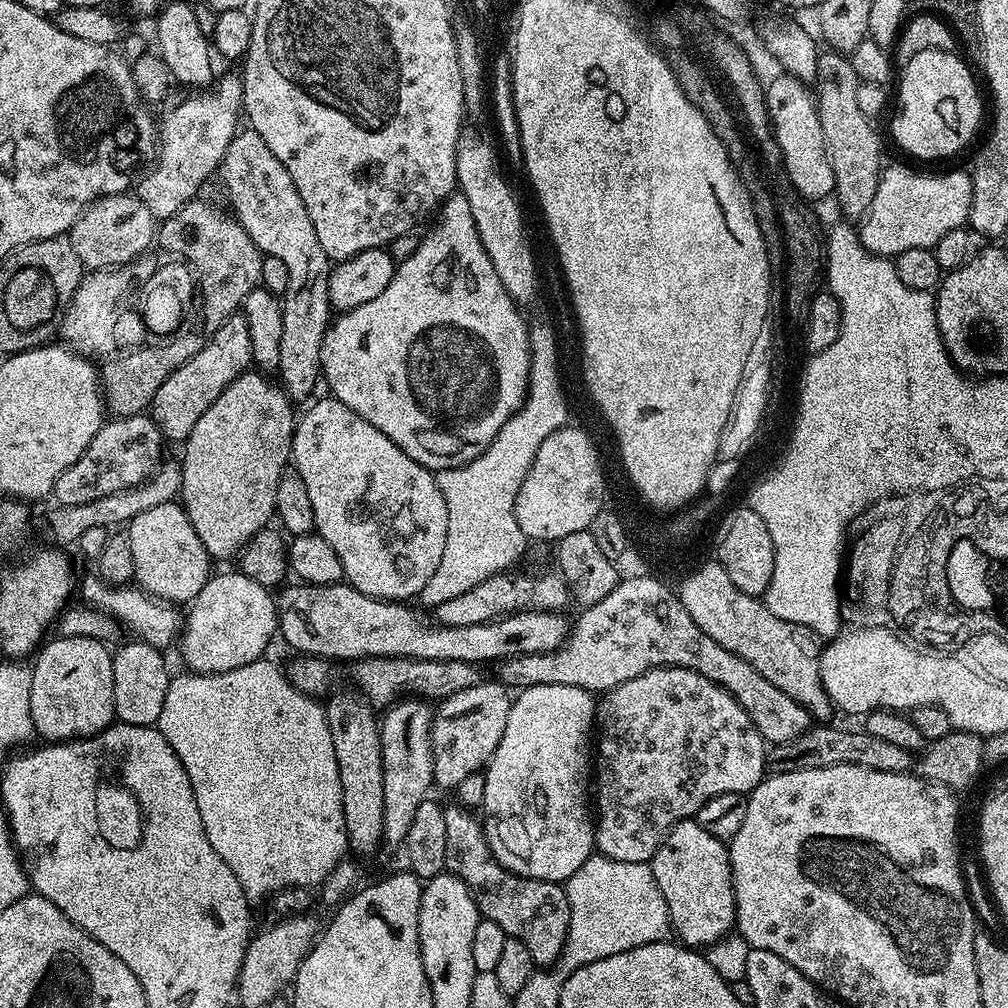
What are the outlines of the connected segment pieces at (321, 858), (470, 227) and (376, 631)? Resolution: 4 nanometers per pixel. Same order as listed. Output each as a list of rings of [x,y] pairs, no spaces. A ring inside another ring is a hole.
[[[268,658],[252,661],[248,665],[240,666],[238,669],[228,670],[225,673],[202,673],[196,675],[195,672],[188,670],[184,674],[185,676],[173,675],[169,679],[168,689],[166,690],[166,702],[162,702],[162,714],[160,715],[158,727],[162,735],[166,738],[166,742],[170,742],[170,746],[178,754],[178,758],[190,778],[190,786],[194,790],[194,802],[198,802],[198,814],[202,814],[202,826],[206,830],[206,838],[210,838],[210,846],[214,846],[214,850],[218,850],[218,858],[222,858],[222,862],[226,862],[226,866],[230,866],[230,870],[234,870],[234,878],[238,878],[238,882],[242,886],[244,893],[248,895],[249,901],[256,902],[256,900],[262,898],[264,900],[269,894],[276,893],[282,888],[304,887],[312,890],[317,886],[323,885],[329,874],[340,865],[340,861],[345,859],[346,853],[349,851],[348,835],[346,834],[346,818],[342,810],[342,778],[338,778],[338,758],[334,758],[334,742],[330,739],[330,726],[328,725],[328,714],[325,705],[319,699],[302,694],[302,690],[298,690],[290,683],[285,669],[281,665],[279,668],[278,665],[271,664]]]
[[[453,194],[440,205],[436,218],[436,225],[428,233],[423,233],[420,245],[414,254],[397,263],[394,278],[390,278],[390,286],[386,286],[386,290],[378,294],[378,298],[370,298],[370,302],[337,315],[331,321],[322,342],[320,364],[322,378],[330,382],[330,390],[335,399],[341,400],[347,408],[354,410],[354,414],[370,422],[370,426],[382,430],[382,434],[386,434],[386,438],[390,438],[394,446],[401,448],[407,456],[414,458],[414,462],[418,462],[433,473],[468,464],[478,454],[482,454],[484,448],[490,446],[490,442],[494,442],[498,430],[502,430],[502,426],[506,426],[508,419],[524,405],[532,361],[525,317],[523,315],[520,317],[521,309],[516,301],[510,298],[506,286],[502,286],[502,278],[498,278],[498,274],[494,271],[494,264],[490,262],[478,238],[470,202],[466,202],[466,198],[462,195]]]
[[[347,582],[338,584],[293,583],[293,588],[284,586],[275,597],[279,635],[293,648],[293,653],[305,656],[322,656],[333,662],[351,662],[367,656],[409,656],[415,660],[453,660],[470,662],[481,666],[486,662],[504,660],[507,656],[553,652],[568,639],[570,620],[560,612],[514,612],[478,626],[441,626],[427,615],[419,616],[407,603],[379,600],[362,594]]]

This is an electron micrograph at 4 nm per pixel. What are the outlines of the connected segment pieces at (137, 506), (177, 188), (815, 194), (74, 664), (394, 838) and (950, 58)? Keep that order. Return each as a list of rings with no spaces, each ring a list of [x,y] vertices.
[[[165,459],[161,463],[160,467],[142,484],[136,485],[134,488],[127,488],[122,492],[115,492],[114,494],[108,494],[106,496],[99,496],[94,498],[89,504],[75,504],[74,506],[60,506],[55,510],[56,517],[53,518],[52,524],[56,527],[56,540],[55,543],[60,546],[68,546],[64,544],[75,545],[82,538],[82,533],[85,530],[90,530],[93,526],[102,526],[109,530],[116,530],[119,526],[127,526],[134,518],[138,518],[138,514],[143,514],[145,510],[150,510],[155,506],[160,506],[165,502],[174,502],[180,493],[181,488],[182,470],[180,469],[179,463],[174,459]]]
[[[237,73],[228,74],[221,79],[219,77],[212,87],[192,94],[174,107],[164,120],[161,119],[156,159],[147,169],[149,172],[145,171],[139,177],[134,188],[142,206],[146,206],[157,220],[172,217],[182,206],[195,199],[204,182],[219,169],[229,144],[238,132],[243,101],[243,79]]]
[[[783,74],[764,90],[766,110],[772,123],[772,138],[778,155],[784,161],[784,172],[794,190],[809,202],[824,200],[835,193],[834,170],[826,154],[822,138],[822,122],[818,118],[816,101],[809,85],[796,76]]]
[[[57,635],[55,639],[49,639],[35,653],[30,664],[30,718],[34,718],[35,735],[41,736],[44,742],[96,736],[102,729],[111,728],[116,720],[112,652],[105,641],[92,636]]]
[[[405,698],[392,705],[383,713],[379,721],[380,745],[382,746],[382,762],[384,763],[384,813],[382,822],[384,823],[383,843],[403,845],[406,834],[410,830],[410,822],[414,822],[414,813],[418,811],[418,806],[429,799],[428,787],[433,787],[432,779],[432,717],[434,708],[427,699]]]
[[[922,50],[922,54],[914,54],[908,64],[903,65],[900,76],[900,109],[896,112],[896,117],[892,120],[892,136],[896,139],[896,144],[900,148],[905,148],[912,156],[917,156],[920,160],[940,160],[943,156],[952,156],[955,152],[960,152],[972,140],[972,135],[980,128],[980,115],[984,112],[984,104],[980,101],[980,88],[976,85],[976,80],[972,77],[972,72],[959,60],[956,52],[939,52],[938,50]]]

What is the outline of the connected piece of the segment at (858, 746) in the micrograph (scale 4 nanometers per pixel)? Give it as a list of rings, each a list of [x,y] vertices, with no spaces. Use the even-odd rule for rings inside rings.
[[[828,722],[819,726],[809,726],[803,734],[787,746],[776,746],[771,749],[770,760],[782,772],[789,772],[796,767],[802,770],[821,768],[822,766],[866,766],[866,770],[886,770],[886,774],[912,772],[914,754],[902,746],[885,742],[882,738],[874,738],[874,734],[863,730],[851,732],[848,728],[831,728]],[[800,756],[800,760],[798,759]]]

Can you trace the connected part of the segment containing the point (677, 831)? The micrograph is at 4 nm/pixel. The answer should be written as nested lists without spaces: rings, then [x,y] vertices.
[[[695,818],[683,820],[668,831],[666,842],[653,854],[650,863],[654,882],[658,882],[662,898],[666,898],[668,919],[679,943],[693,950],[704,950],[733,931],[736,903],[725,841],[706,834]]]

